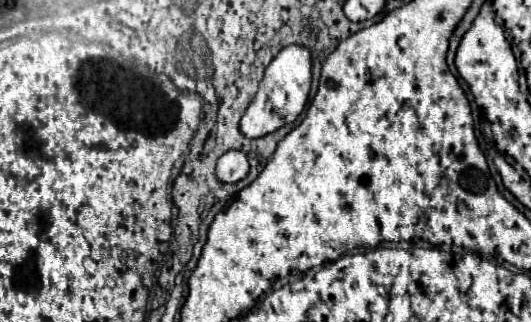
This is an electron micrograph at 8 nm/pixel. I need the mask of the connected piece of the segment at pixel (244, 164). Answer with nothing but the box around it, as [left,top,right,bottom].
[216,150,248,184]

